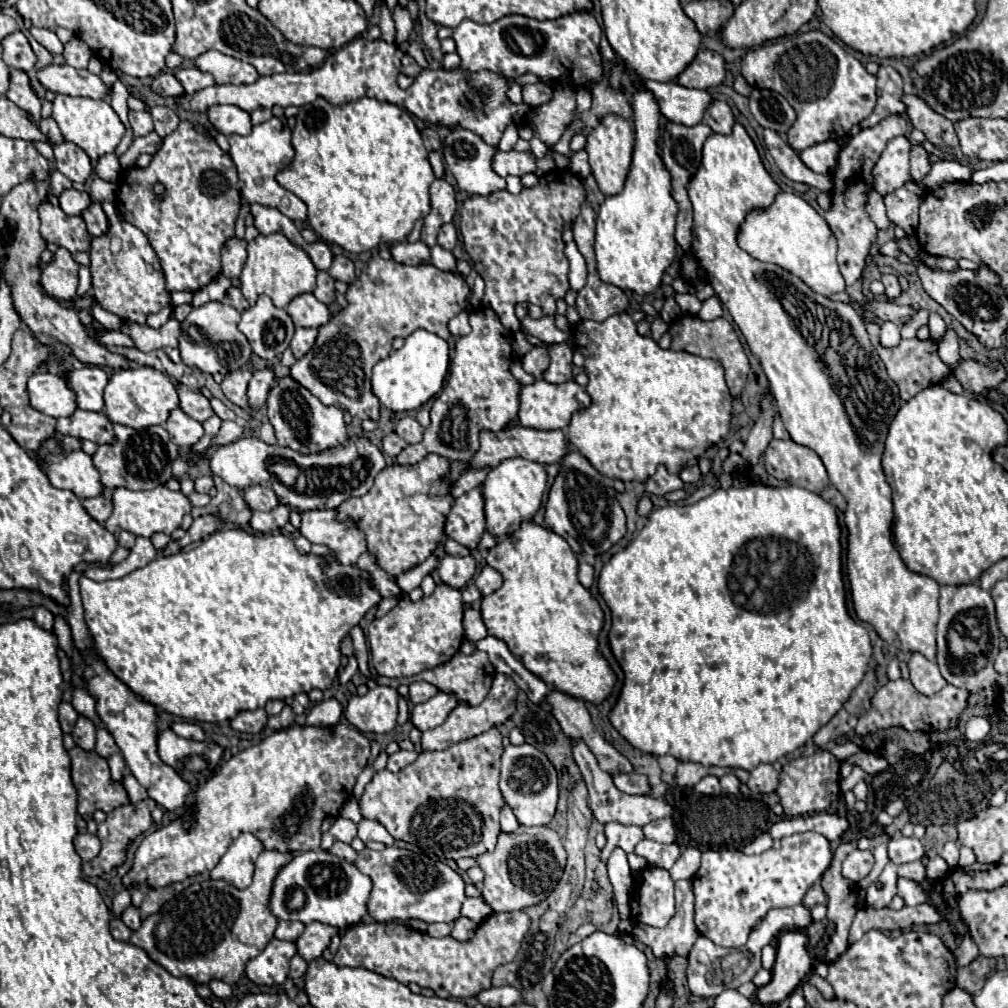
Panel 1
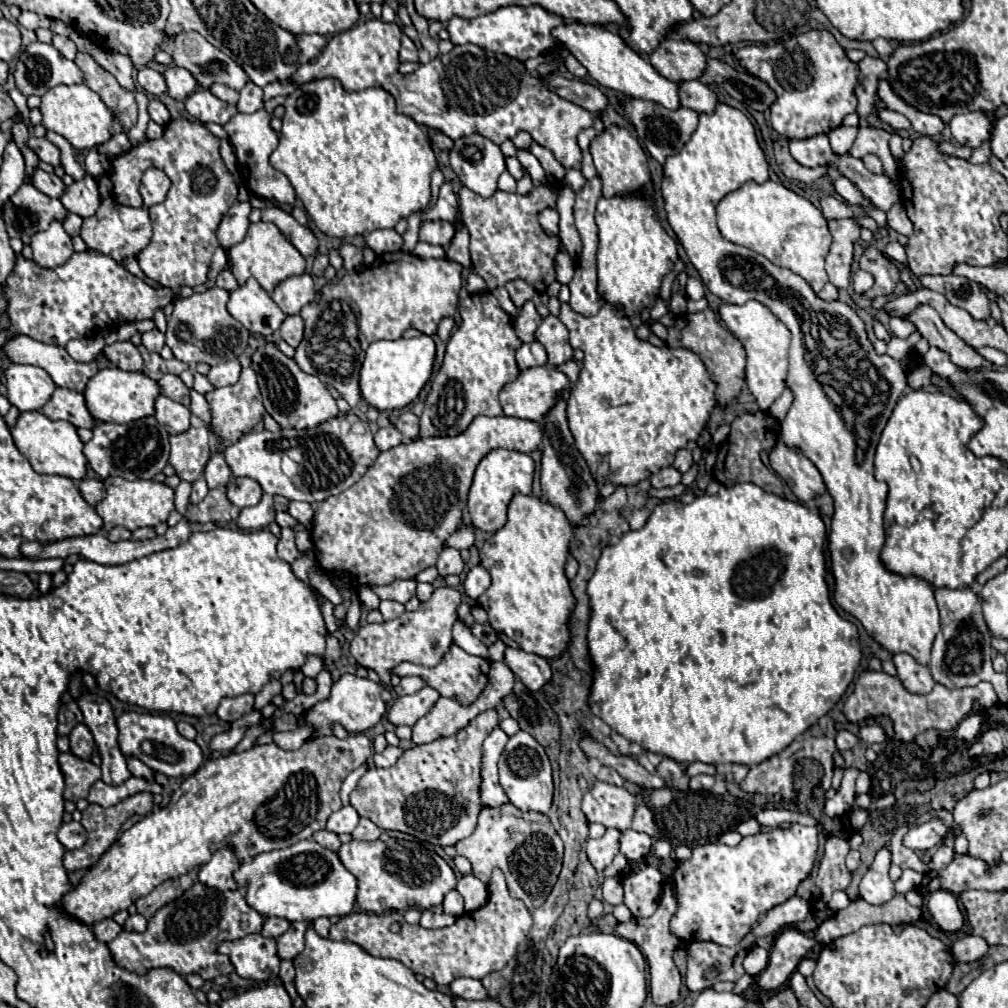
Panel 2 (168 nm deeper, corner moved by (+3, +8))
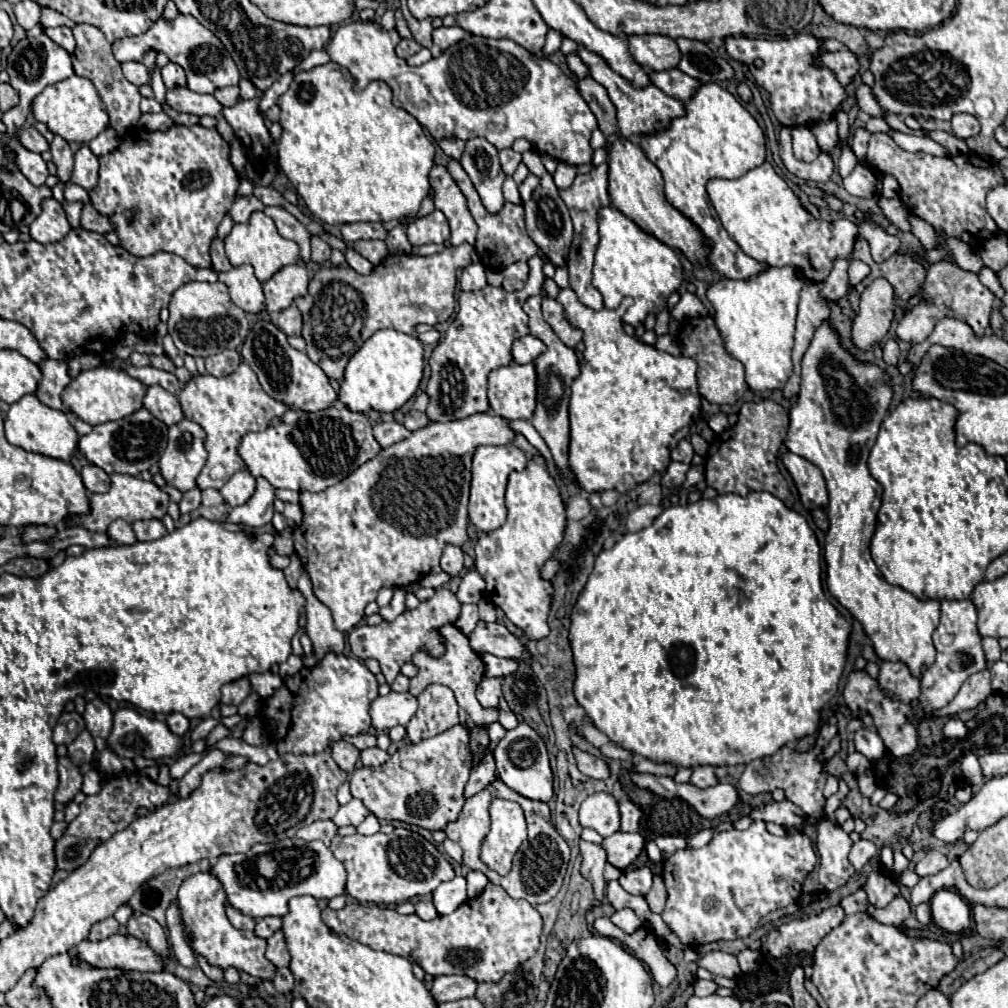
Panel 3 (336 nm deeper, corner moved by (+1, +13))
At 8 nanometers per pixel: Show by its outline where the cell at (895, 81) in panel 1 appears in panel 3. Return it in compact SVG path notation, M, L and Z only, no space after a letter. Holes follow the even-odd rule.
M849 49L845 51L837 51L837 53L825 53L825 55L819 55L815 59L815 63L819 67L829 67L841 85L849 85L853 81L853 77L859 73L859 61L857 61L857 55L851 53Z

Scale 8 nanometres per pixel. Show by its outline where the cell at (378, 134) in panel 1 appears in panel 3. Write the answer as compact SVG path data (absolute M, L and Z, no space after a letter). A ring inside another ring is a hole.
M327 63L327 65L319 65L307 73L299 73L293 77L289 91L285 95L279 97L279 107L281 107L281 127L283 127L283 135L279 139L279 167L281 171L287 175L287 179L293 183L293 187L297 189L297 193L303 197L307 209L311 211L313 219L327 223L327 225L345 225L345 223L359 223L359 221L391 221L391 219L401 219L407 215L415 215L421 207L421 201L427 197L429 193L429 171L435 165L435 145L427 139L423 127L419 125L419 121L415 117L411 117L407 111L395 107L391 103L391 87L385 81L371 81L365 89L355 91L353 89L353 81L349 77L349 73L335 65L335 63Z

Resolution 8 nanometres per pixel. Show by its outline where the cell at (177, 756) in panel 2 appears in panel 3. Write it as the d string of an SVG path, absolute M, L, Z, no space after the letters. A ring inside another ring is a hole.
M125 707L115 711L113 717L113 731L107 739L107 745L119 755L119 757L127 757L127 759L135 759L135 757L145 757L145 759L155 759L155 761L167 761L171 757L175 757L181 751L183 739L173 735L167 727L165 721L159 719L151 719L141 715L137 709Z

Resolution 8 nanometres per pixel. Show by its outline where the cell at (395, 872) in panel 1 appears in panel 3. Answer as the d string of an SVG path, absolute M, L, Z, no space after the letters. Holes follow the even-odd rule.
M395 829L391 835L375 833L371 837L335 835L329 849L347 869L347 893L359 903L403 903L433 893L439 883L455 877L451 863L441 851L409 829Z

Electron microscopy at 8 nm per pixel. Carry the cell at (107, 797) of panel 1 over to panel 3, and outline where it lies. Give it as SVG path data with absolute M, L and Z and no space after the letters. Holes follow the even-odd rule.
M59 757L59 787L55 793L55 801L69 803L81 791L83 775L79 765L75 765L69 757Z

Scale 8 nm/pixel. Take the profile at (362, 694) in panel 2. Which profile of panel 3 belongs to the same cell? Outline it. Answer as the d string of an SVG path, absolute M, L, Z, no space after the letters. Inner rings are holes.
M327 653L319 667L303 667L295 677L285 679L283 687L271 699L263 699L261 711L279 723L273 741L279 755L283 753L319 753L327 745L332 747L332 757L337 765L353 773L359 749L343 740L343 735L359 735L371 727L369 707L377 693L379 683L375 675L357 659Z

